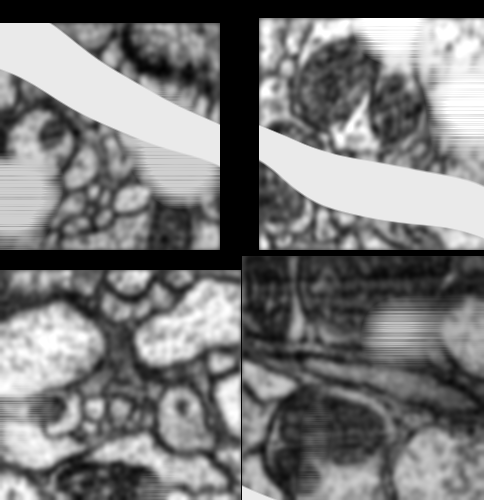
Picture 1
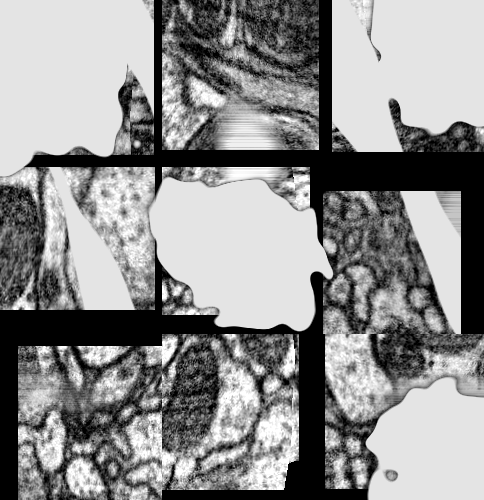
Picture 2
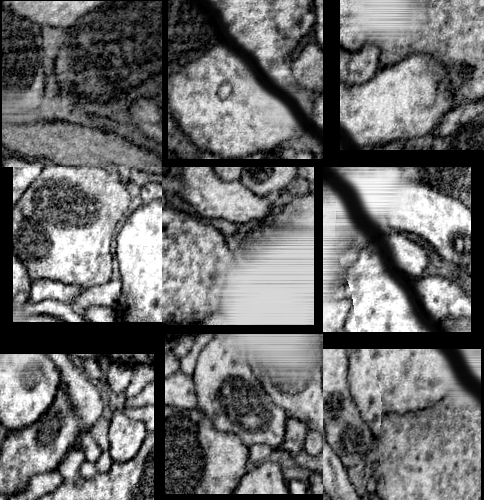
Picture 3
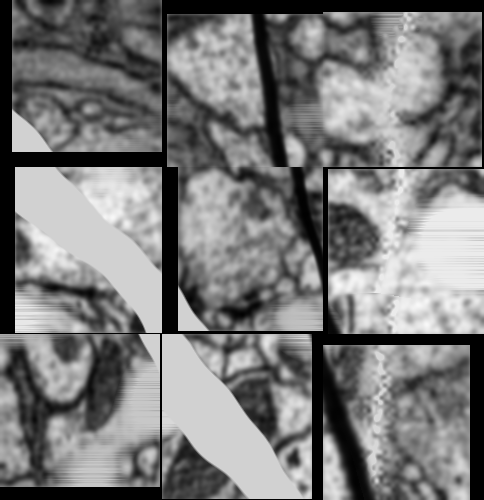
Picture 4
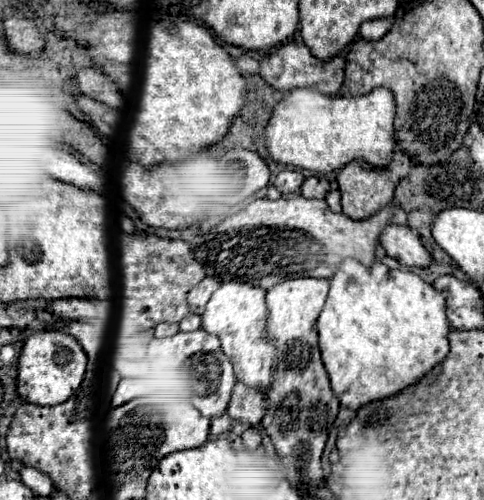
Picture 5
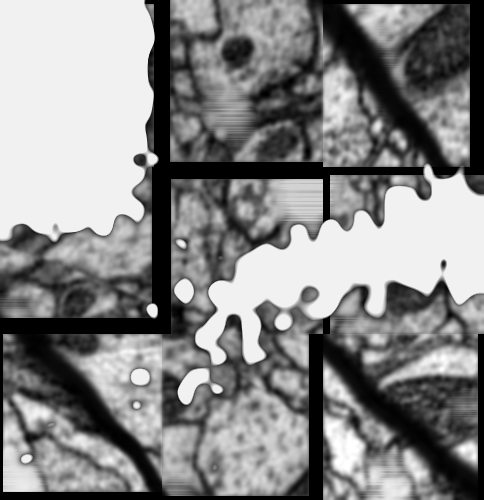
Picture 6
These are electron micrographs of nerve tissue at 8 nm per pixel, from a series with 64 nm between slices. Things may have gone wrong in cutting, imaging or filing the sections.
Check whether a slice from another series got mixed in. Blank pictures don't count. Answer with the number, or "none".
none

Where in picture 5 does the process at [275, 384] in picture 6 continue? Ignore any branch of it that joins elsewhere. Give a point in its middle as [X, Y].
[464, 300]

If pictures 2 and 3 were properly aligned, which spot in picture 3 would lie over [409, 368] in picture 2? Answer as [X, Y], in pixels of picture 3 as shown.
[42, 255]

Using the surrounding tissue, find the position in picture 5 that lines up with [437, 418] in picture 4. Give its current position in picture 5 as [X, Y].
[380, 449]

